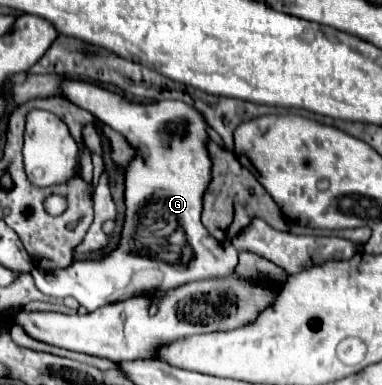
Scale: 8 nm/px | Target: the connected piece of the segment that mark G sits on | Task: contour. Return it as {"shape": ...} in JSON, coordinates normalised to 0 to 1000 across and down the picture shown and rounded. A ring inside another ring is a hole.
{"shape":[[[170,208],[165,249],[322,348],[353,390],[353,410],[327,431],[332,566],[322,582],[353,587],[338,597],[353,618],[353,639],[332,634],[338,665],[348,665],[348,675],[317,670],[317,655],[301,644],[259,675],[196,675],[160,701],[118,706],[86,696],[81,717],[92,743],[97,732],[113,732],[113,743],[123,738],[123,753],[107,753],[118,769],[191,769],[217,800],[228,800],[228,810],[243,810],[259,795],[332,779],[353,764],[406,764],[416,753],[427,764],[432,753],[495,727],[526,727],[537,717],[594,717],[620,691],[615,639],[573,634],[552,655],[526,634],[526,623],[542,613],[542,597],[526,577],[531,504],[552,473],[552,410],[542,390],[547,327],[531,296],[474,260],[348,270],[312,244],[207,208]],[[385,592],[406,597],[406,613],[395,603],[395,629],[380,629],[390,618],[369,618],[369,597]],[[191,727],[207,727],[207,743],[186,753],[165,748],[181,738],[191,743]]]}

